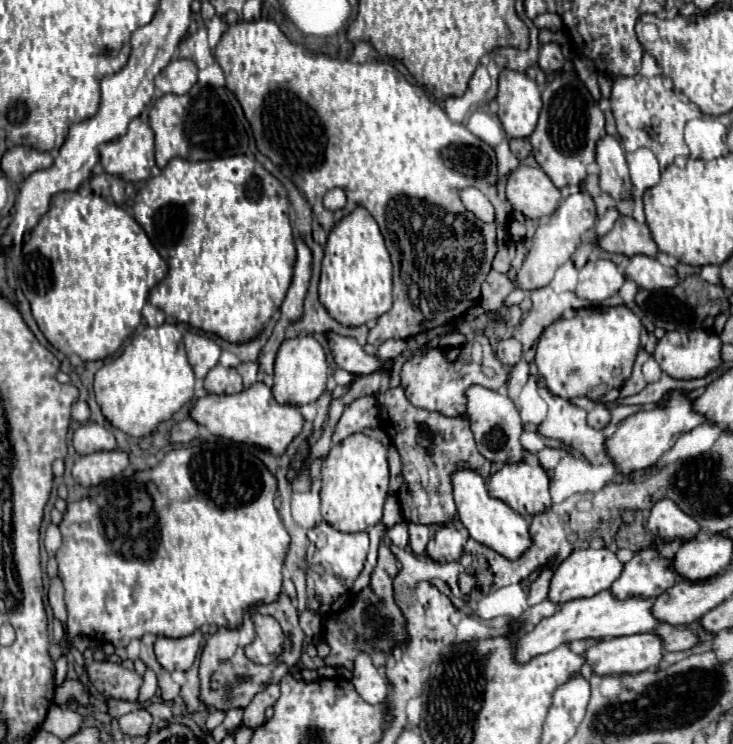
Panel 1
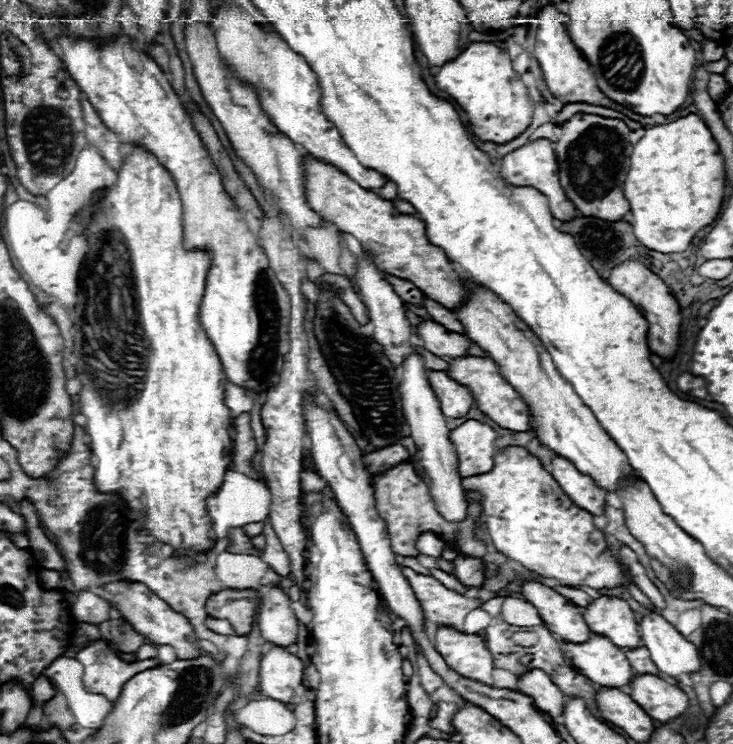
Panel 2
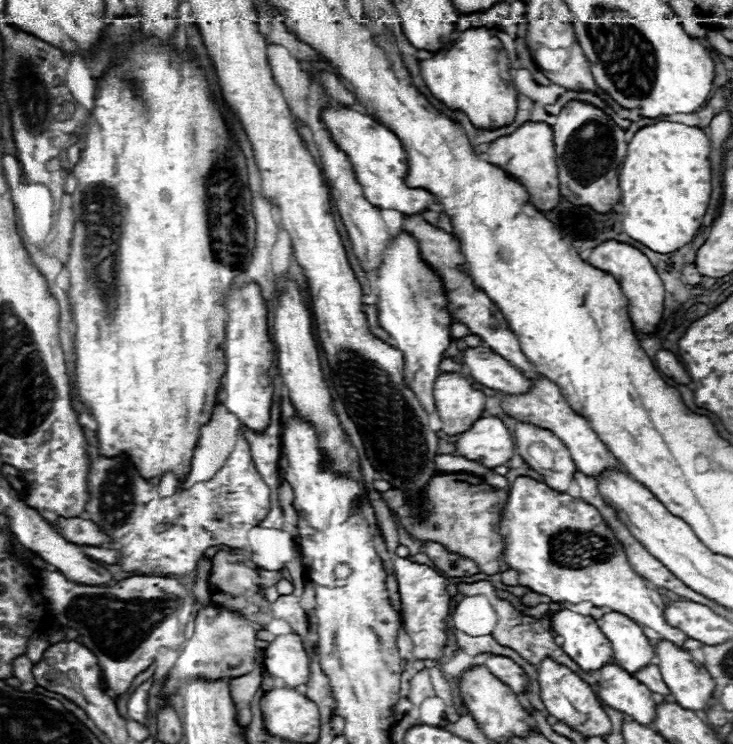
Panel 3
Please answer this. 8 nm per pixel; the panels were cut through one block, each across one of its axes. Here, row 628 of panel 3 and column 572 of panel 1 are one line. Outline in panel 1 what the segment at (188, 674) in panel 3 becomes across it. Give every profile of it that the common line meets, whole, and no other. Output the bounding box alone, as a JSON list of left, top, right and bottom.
[518,192,596,290]

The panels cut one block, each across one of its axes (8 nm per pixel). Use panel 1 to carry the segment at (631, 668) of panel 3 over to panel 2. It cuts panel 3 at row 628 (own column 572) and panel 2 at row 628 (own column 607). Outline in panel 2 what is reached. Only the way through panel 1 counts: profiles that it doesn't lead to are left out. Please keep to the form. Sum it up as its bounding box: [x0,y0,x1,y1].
[584,596,642,650]

